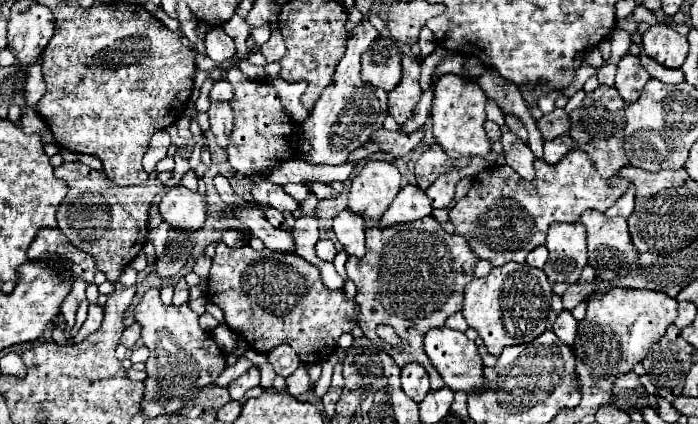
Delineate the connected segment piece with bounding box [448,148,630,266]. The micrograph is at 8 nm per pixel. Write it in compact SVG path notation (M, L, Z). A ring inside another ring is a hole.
M574 148L558 164L536 160L536 178L532 182L522 180L510 166L486 168L474 178L468 194L450 210L448 222L454 224L454 234L468 242L476 258L488 260L492 266L502 266L510 260L524 262L528 252L544 244L550 224L578 222L588 208L606 212L628 186L630 182L618 176L602 180L588 154Z

